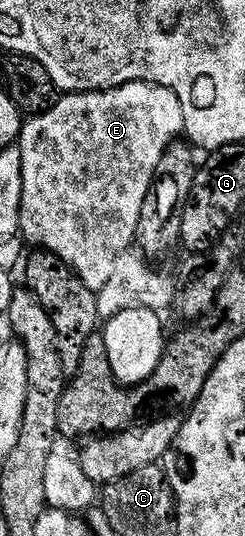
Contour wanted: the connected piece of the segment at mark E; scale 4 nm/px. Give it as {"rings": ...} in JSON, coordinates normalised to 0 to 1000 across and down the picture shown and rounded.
{"rings":[[[527,153],[461,160],[437,168],[310,168],[257,174],[224,181],[212,201],[196,201],[171,213],[110,218],[90,229],[90,243],[69,256],[65,271],[90,293],[90,364],[82,366],[82,403],[73,405],[73,427],[86,442],[139,463],[208,466],[229,478],[273,489],[302,509],[359,530],[359,537],[408,545],[441,530],[441,515],[473,500],[473,485],[498,474],[535,465],[563,435],[563,412],[571,392],[588,381],[588,369],[612,356],[612,343],[629,336],[629,317],[653,306],[661,285],[718,254],[751,243],[751,215],[735,187],[686,164],[669,164],[633,153]]]}

